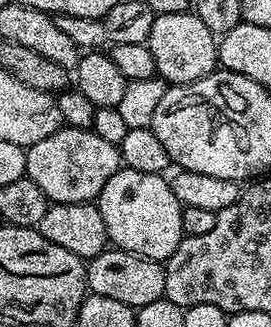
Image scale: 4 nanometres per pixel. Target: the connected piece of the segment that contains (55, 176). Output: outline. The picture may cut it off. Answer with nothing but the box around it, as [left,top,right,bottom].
[26,125,123,203]

